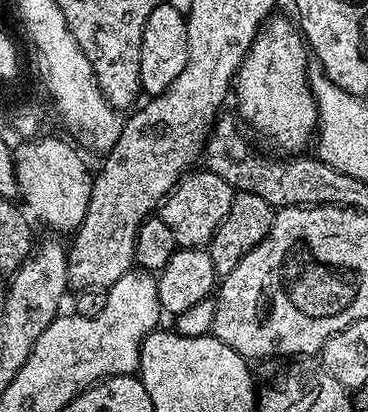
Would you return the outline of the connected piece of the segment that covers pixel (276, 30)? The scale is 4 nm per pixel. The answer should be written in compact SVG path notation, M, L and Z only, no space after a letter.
M270 19L254 38L235 77L236 111L250 129L270 140L278 153L301 154L308 144L310 147L317 131L317 100L313 97L311 72L305 69L310 60L306 41L290 24Z

